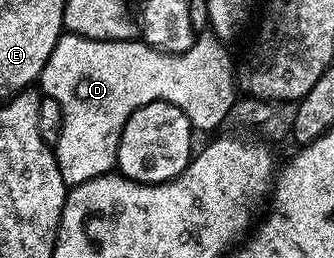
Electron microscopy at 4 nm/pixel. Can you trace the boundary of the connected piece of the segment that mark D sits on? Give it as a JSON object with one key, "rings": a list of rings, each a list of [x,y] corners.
{"rings":[[[209,31],[202,32],[194,40],[193,46],[182,53],[162,53],[161,50],[153,48],[152,45],[140,39],[131,41],[96,41],[95,39],[87,39],[85,36],[79,36],[77,33],[64,32],[57,40],[55,50],[51,53],[51,58],[44,64],[43,71],[38,77],[38,82],[44,96],[55,99],[59,103],[60,110],[63,111],[63,127],[60,129],[60,137],[57,140],[55,152],[57,155],[57,166],[63,175],[66,186],[72,187],[79,183],[87,183],[87,179],[95,179],[104,173],[114,172],[117,164],[117,152],[119,151],[119,139],[123,135],[123,127],[127,123],[127,119],[131,119],[133,112],[147,103],[166,101],[175,107],[179,107],[179,111],[183,111],[183,115],[187,115],[189,124],[197,131],[201,131],[201,129],[217,129],[221,124],[224,126],[228,122],[231,107],[239,99],[239,90],[235,80],[235,65],[232,60],[229,62],[229,57],[225,54],[224,47],[226,46],[223,44],[223,41]]]}

